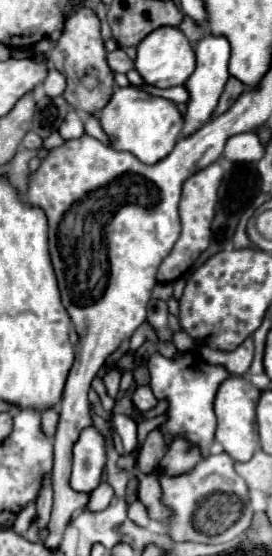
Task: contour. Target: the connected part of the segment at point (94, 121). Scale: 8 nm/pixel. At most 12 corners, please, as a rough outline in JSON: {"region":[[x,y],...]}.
{"region":[[85,115],[85,133],[111,145],[97,117]]}

